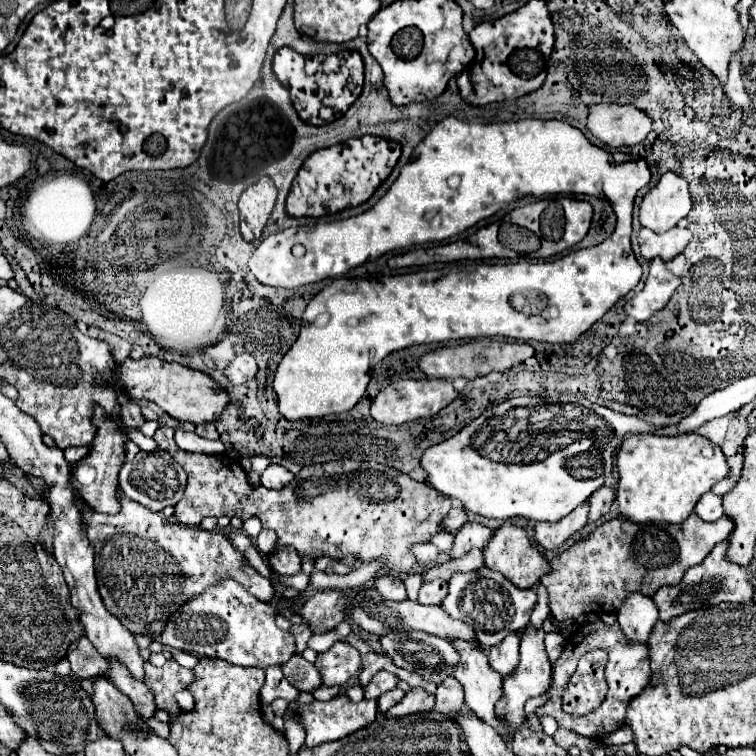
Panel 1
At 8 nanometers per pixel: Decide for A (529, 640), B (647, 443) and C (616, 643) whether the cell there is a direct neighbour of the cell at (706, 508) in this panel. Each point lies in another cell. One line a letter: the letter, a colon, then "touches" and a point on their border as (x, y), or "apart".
A: apart
B: touches (699, 498)
C: apart

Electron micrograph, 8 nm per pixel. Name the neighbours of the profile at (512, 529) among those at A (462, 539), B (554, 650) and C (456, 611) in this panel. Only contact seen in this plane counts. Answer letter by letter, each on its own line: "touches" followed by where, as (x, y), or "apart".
A: touches (489, 540)
B: apart
C: touches (507, 578)

